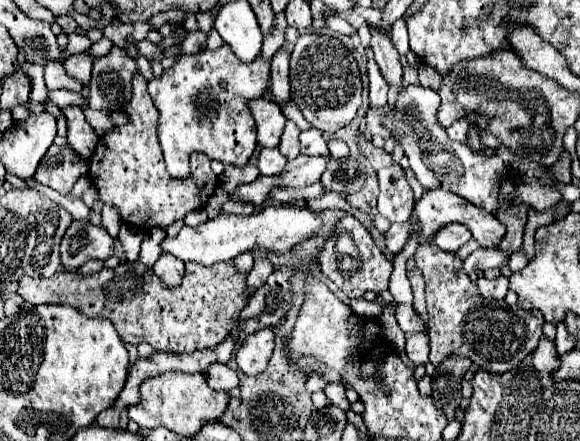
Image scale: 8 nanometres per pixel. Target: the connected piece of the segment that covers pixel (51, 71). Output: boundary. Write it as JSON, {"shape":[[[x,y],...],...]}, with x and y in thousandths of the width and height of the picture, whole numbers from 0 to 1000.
{"shape":[[[83,141],[79,159],[76,159],[76,181],[79,181],[83,204],[100,204],[100,200],[114,200],[124,209],[141,204],[141,190],[134,181],[114,172],[107,141]]]}

